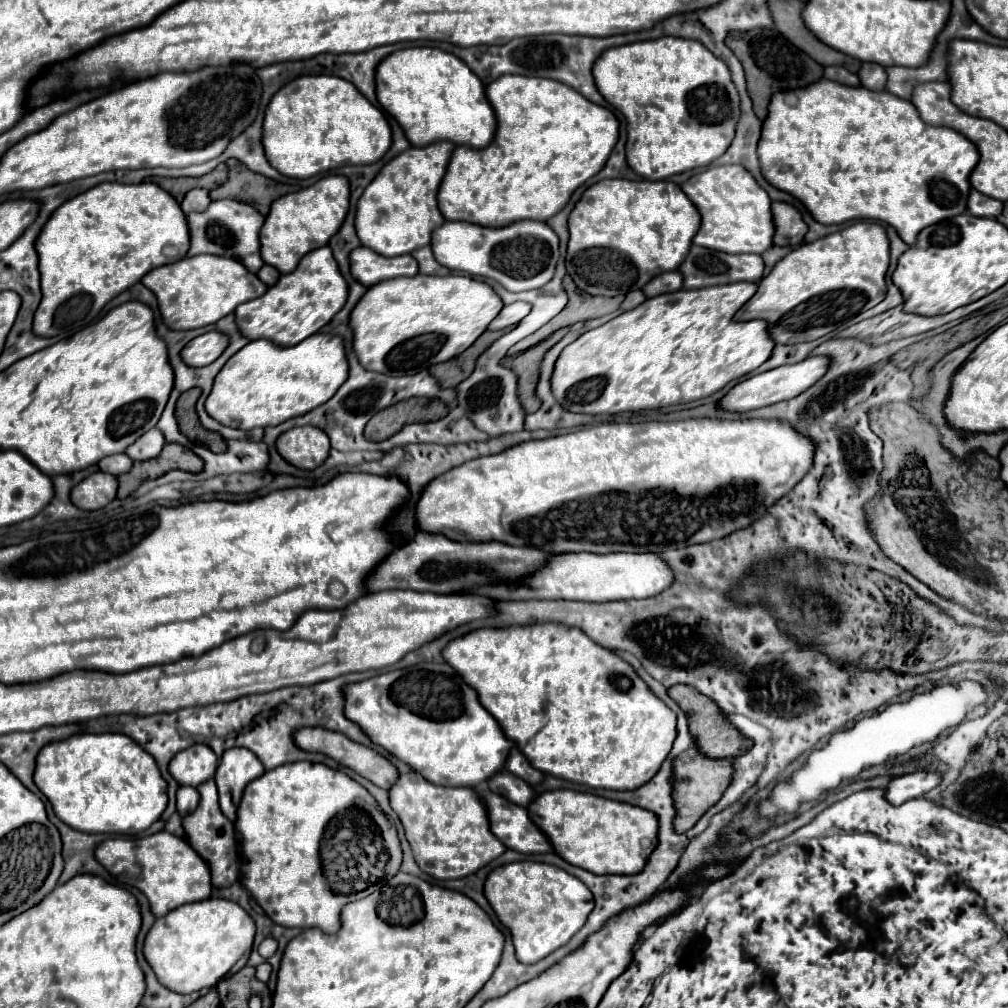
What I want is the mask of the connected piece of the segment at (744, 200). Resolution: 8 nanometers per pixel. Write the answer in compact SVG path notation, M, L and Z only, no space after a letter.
M723 165L701 171L689 177L681 185L681 191L701 215L701 227L693 237L695 245L725 253L763 253L771 247L775 231L771 221L771 199L741 165Z

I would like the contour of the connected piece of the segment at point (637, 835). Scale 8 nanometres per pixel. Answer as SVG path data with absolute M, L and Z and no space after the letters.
M571 789L543 791L529 803L527 811L561 859L595 875L639 873L657 847L657 817L653 813L593 793Z

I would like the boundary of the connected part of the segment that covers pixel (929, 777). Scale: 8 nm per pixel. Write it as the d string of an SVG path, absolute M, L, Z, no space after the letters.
M915 771L915 773L895 777L893 781L889 781L885 789L885 799L891 805L901 805L909 799L921 797L923 793L931 791L933 787L939 785L939 781L941 777L937 773L925 773L925 771Z

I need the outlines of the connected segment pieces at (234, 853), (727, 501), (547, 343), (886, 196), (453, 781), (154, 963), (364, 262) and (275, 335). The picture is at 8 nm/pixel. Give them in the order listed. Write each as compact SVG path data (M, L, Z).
M213 779L199 785L197 791L201 795L199 805L197 805L197 809L193 813L189 813L183 819L185 837L187 837L187 843L207 863L207 867L211 871L211 883L215 887L229 887L229 885L239 881L239 871L241 871L241 855L239 855L239 849L237 849L237 843L235 843L235 827L221 813L219 805L217 805L217 787L215 787Z
M687 419L673 423L603 423L591 429L573 431L559 437L549 437L543 441L525 441L505 453L473 459L441 477L433 479L415 503L415 523L425 533L443 533L451 541L505 541L505 545L529 545L533 549L549 549L549 553L663 553L669 549L681 549L695 543L707 543L721 539L737 529L751 525L755 519L763 517L773 501L781 499L785 493L797 485L803 475L813 465L813 443L795 433L791 425L783 421L765 421L765 419L747 419L747 421L723 421L723 419Z
M559 329L549 339L543 339L541 343L537 343L535 347L531 347L515 357L505 359L505 365L517 375L517 393L519 393L519 401L521 401L521 407L525 413L535 413L539 409L541 401L535 397L539 363L541 363L545 351L549 347L553 347L565 333L567 333L567 329Z
M823 79L817 85L811 85L809 89L789 89L785 93L775 93L773 95L773 101L769 103L769 113L767 113L767 117L763 121L763 127L761 127L757 157L759 157L759 165L761 165L761 175L769 181L769 185L793 195L795 199L799 199L817 223L841 225L841 223L847 223L847 221L853 221L853 219L885 221L887 225L895 227L897 235L907 245L913 245L915 239L917 239L917 233L921 229L925 229L927 225L933 225L937 221L943 221L943 219L965 213L969 187L971 187L969 185L969 175L979 161L977 147L969 139L965 139L955 129L923 123L923 119L919 117L919 113L913 107L911 101L901 101L901 97L893 97L893 93L889 93L889 91L871 91L871 89L865 89L865 87L849 87L849 85L841 85L837 81L829 81L829 79Z
M417 663L409 669L381 673L377 677L345 685L345 717L361 725L363 733L399 761L417 769L427 781L447 787L475 787L493 777L505 763L513 743L503 735L497 721L481 707L477 693L447 663Z
M209 897L205 901L181 905L157 919L145 937L143 955L161 985L185 995L211 989L229 971L237 971L251 953L253 937L255 923L243 907L227 899Z
M357 247L349 253L351 275L365 287L371 287L379 281L401 277L401 275L417 275L417 261L411 255L399 257L383 257L367 247Z
M319 247L309 251L293 273L281 275L277 285L269 287L265 295L239 305L235 309L235 323L247 339L267 339L279 347L291 347L327 325L345 301L347 283L339 273L333 253L329 247Z

